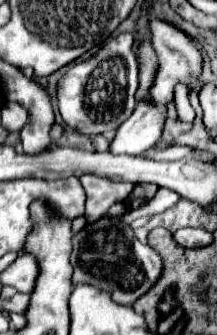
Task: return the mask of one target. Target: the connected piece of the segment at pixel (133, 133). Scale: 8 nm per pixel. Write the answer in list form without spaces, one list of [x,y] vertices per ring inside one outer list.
[[[152,99],[138,101],[132,117],[118,127],[118,133],[110,145],[114,155],[140,155],[142,151],[154,147],[162,137],[168,111],[164,105],[154,103]]]

